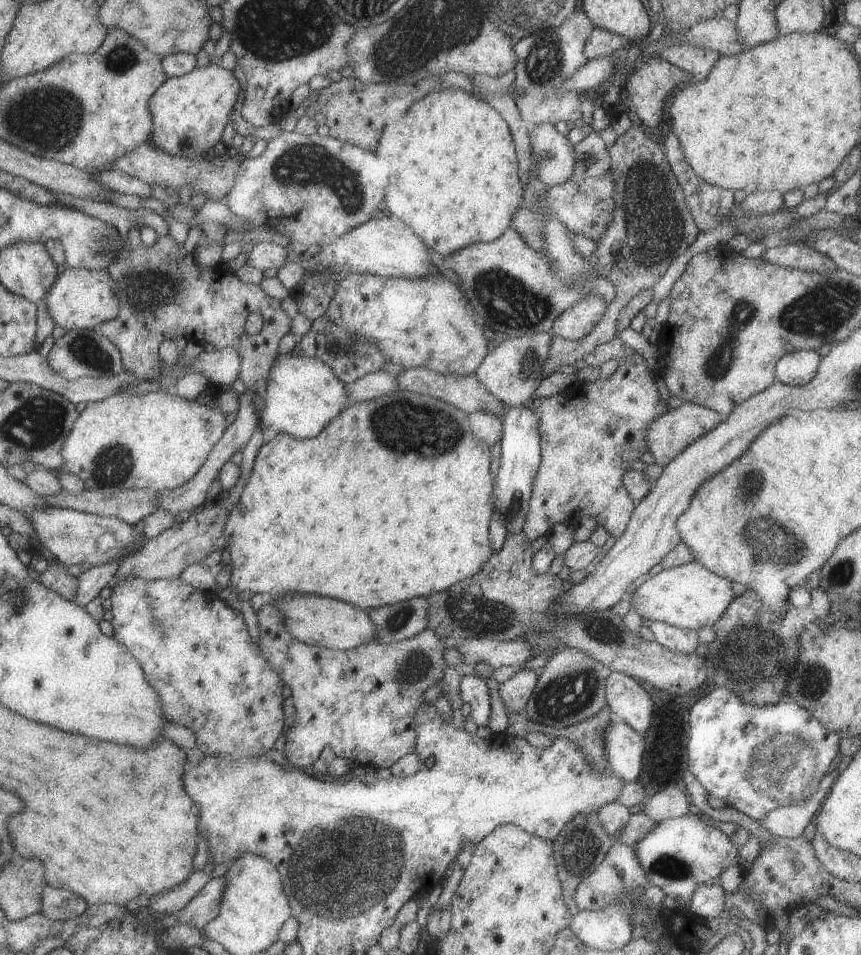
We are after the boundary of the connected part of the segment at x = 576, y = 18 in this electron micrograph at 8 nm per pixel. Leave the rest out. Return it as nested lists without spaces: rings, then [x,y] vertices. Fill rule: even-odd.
[[[577,8],[571,16],[565,18],[555,30],[545,30],[527,34],[512,46],[516,56],[515,76],[512,88],[517,90],[515,104],[518,106],[520,117],[530,126],[549,123],[554,126],[560,120],[571,126],[575,120],[581,118],[581,92],[567,92],[561,96],[553,96],[553,92],[562,86],[571,74],[587,63],[583,56],[583,48],[592,24],[584,12]]]

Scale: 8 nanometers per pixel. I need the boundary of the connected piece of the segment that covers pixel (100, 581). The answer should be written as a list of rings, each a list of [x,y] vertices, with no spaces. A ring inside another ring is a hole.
[[[123,558],[111,559],[109,562],[92,566],[85,572],[79,573],[76,576],[78,585],[73,602],[77,606],[84,607],[90,600],[97,597],[103,586],[113,582],[115,571],[122,560]]]

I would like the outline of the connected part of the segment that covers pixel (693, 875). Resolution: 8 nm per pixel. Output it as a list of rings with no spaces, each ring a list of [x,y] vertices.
[[[691,811],[680,817],[662,820],[631,846],[645,871],[648,884],[658,886],[666,896],[679,898],[684,911],[689,910],[689,900],[697,884],[715,884],[724,868],[738,865],[739,846],[731,843],[727,834],[705,824],[699,817],[696,811]]]

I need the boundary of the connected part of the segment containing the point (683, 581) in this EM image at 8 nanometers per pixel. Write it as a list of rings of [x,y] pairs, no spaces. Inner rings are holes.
[[[693,560],[637,580],[635,590],[625,598],[643,620],[661,621],[677,628],[699,630],[701,626],[714,626],[715,621],[736,597],[731,585],[726,578],[713,574]]]

